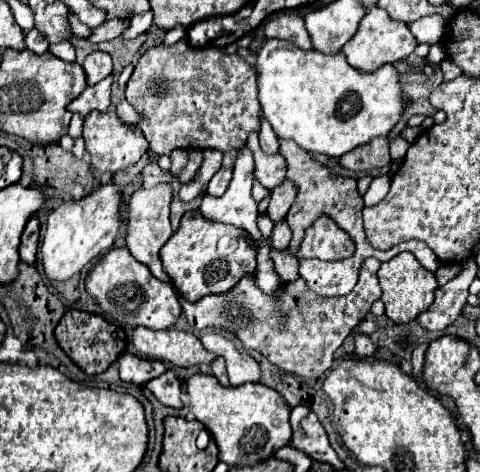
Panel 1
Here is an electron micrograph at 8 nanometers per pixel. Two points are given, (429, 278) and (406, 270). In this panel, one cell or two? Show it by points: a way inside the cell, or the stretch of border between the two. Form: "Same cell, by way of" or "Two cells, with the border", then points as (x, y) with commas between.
Same cell, by way of (420, 286)

